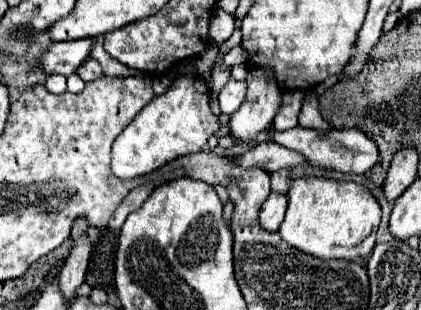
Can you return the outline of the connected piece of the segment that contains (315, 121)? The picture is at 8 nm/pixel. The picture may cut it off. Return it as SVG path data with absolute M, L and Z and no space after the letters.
M309 89L307 95L311 95L311 99L303 101L303 107L301 107L301 113L299 113L299 125L307 127L307 129L315 129L315 131L333 131L335 127L331 123L327 123L319 115L319 105L317 105L315 89Z

